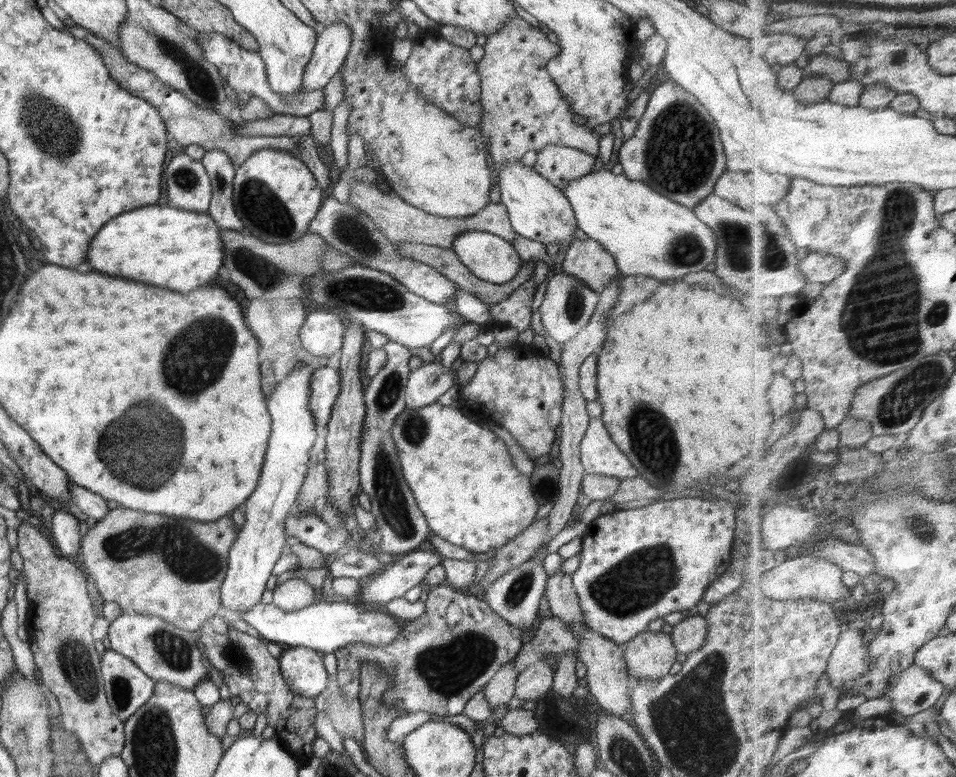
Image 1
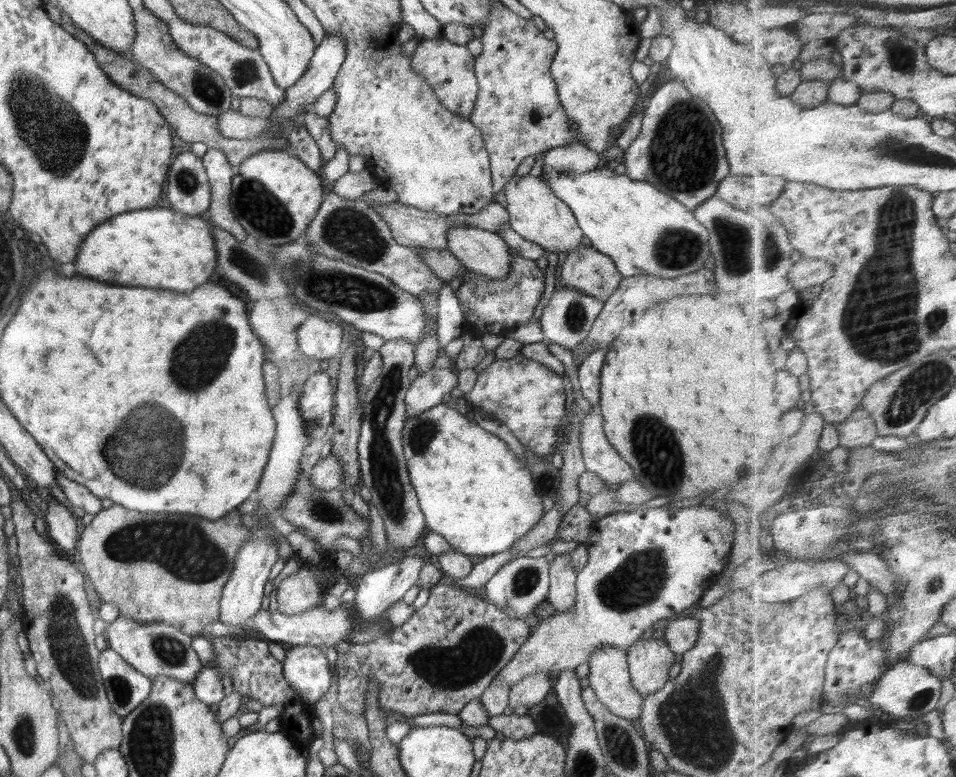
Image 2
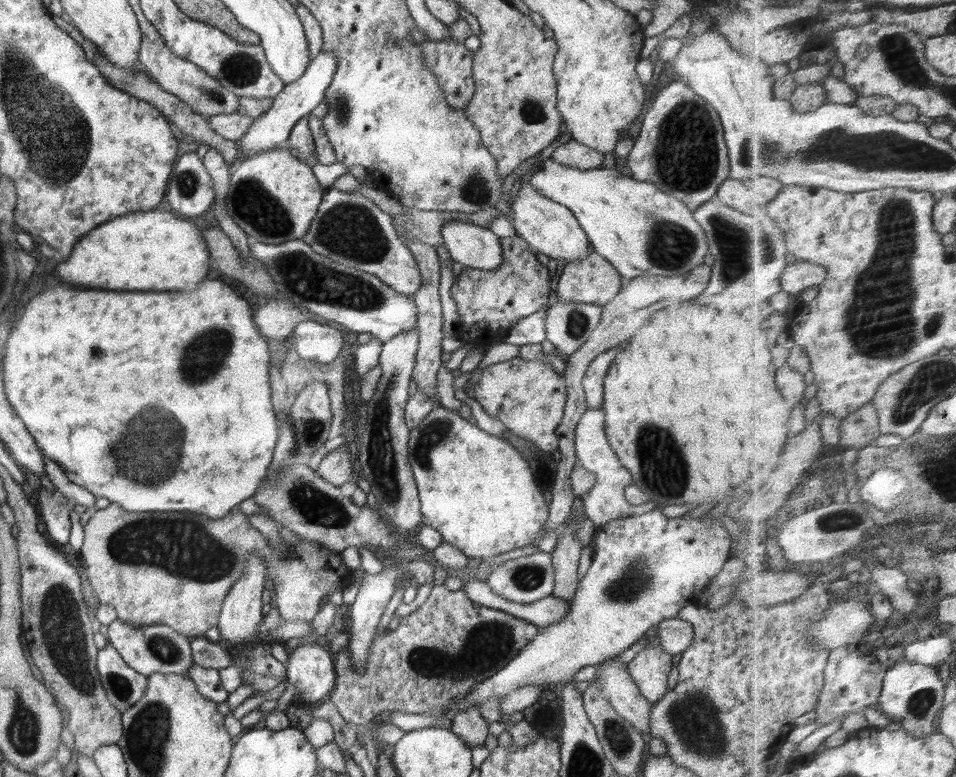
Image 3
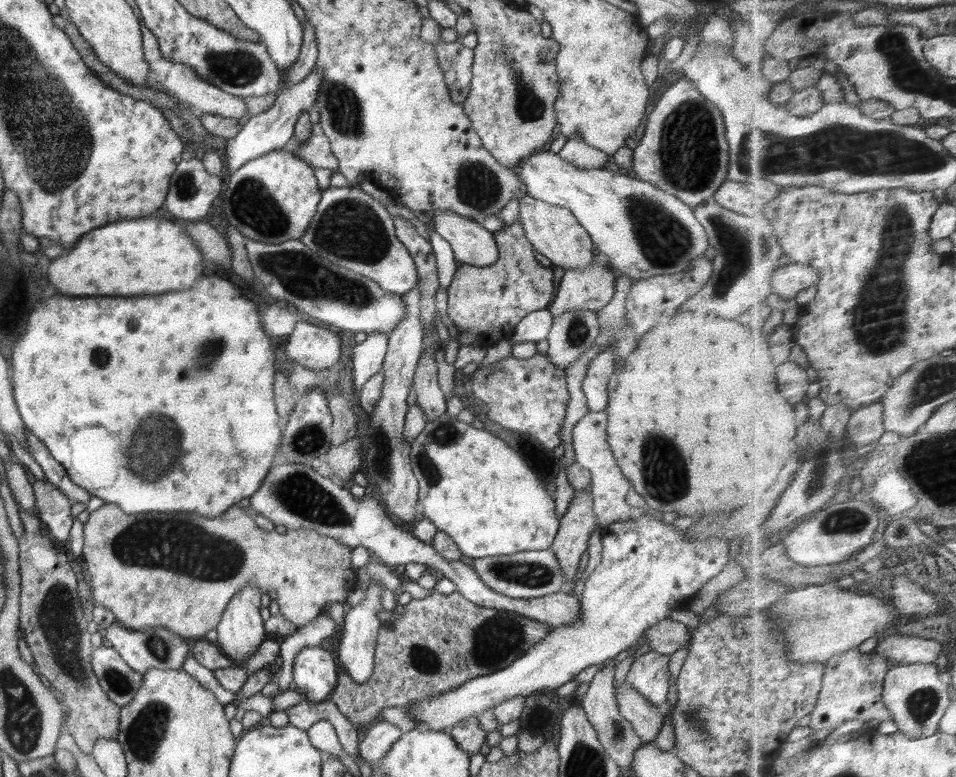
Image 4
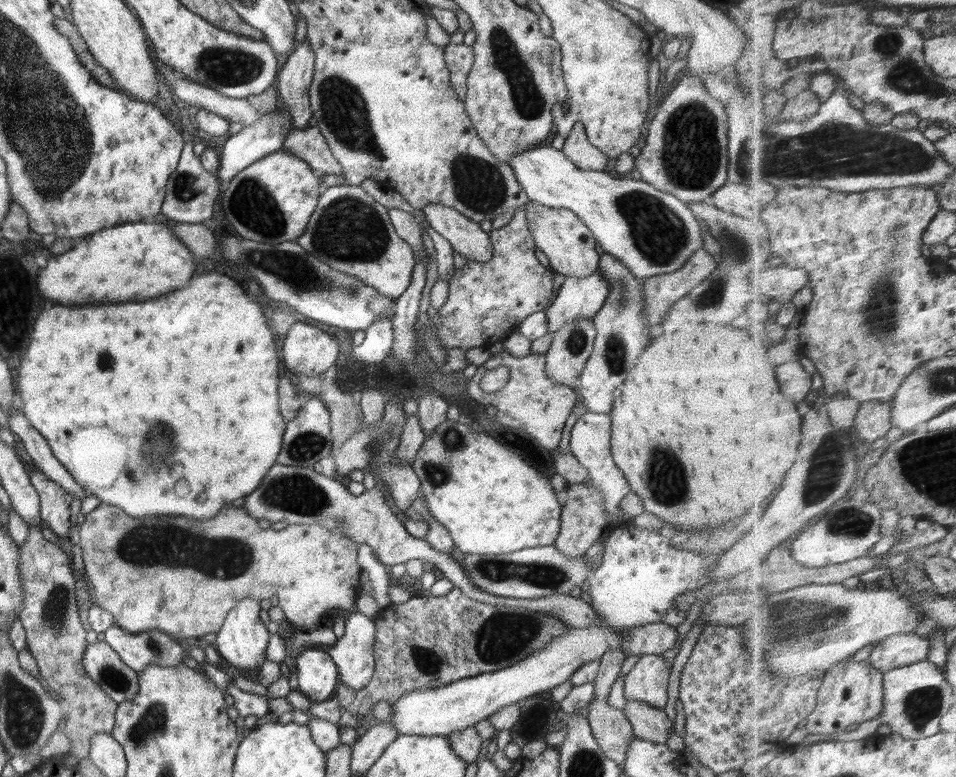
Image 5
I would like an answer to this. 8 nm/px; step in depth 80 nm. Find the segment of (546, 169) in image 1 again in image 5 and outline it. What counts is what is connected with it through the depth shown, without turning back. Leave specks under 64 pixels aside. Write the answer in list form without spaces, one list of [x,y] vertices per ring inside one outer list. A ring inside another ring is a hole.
[[[582,125],[574,126],[565,139],[561,151],[580,170],[605,170],[609,157],[589,143]]]

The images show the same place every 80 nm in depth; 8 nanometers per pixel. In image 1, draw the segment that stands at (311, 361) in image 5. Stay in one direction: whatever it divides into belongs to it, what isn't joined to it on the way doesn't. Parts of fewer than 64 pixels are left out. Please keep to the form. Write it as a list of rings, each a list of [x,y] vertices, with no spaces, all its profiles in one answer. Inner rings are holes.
[[[328,311],[311,312],[299,332],[302,346],[315,357],[330,357],[342,348],[345,336],[342,317]]]

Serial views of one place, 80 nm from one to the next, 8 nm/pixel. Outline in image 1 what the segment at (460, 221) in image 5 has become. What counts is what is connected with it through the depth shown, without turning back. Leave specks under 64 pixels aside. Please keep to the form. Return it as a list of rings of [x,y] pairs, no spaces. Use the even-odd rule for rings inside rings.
[[[488,232],[458,234],[451,249],[470,273],[494,284],[512,280],[523,264],[512,242]]]

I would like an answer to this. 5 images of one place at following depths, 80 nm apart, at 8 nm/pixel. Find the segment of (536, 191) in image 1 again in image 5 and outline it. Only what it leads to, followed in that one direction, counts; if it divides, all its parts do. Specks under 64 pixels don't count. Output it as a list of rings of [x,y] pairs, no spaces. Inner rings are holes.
[[[530,200],[525,207],[528,228],[532,232],[535,246],[550,259],[551,271],[574,278],[586,278],[589,274],[596,273],[600,261],[600,255],[595,250],[596,239],[572,210],[554,209]]]

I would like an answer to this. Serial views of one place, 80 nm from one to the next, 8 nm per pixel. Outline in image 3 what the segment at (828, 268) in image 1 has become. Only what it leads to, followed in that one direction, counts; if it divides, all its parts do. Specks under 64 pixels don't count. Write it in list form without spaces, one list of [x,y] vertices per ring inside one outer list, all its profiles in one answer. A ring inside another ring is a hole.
[[[797,261],[782,276],[783,290],[797,298],[808,288],[820,286],[828,278],[826,267],[809,261]]]

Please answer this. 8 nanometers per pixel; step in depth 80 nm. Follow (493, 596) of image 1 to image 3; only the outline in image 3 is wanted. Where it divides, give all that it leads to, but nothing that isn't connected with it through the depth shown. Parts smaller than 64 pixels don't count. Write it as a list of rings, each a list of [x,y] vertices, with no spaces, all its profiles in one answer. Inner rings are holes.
[[[542,551],[505,560],[492,567],[486,577],[488,586],[502,598],[518,604],[533,603],[553,594],[555,585],[555,570],[552,566],[551,553]]]

